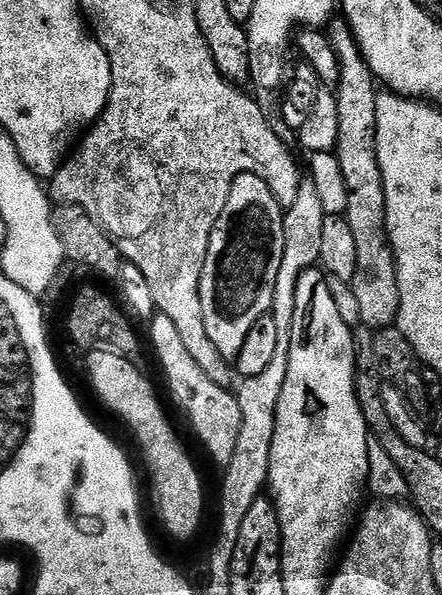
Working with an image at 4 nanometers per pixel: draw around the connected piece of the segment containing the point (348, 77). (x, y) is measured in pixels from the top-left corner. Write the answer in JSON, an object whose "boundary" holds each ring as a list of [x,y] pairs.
{"boundary":[[[336,18],[327,25],[326,35],[338,58],[340,77],[334,86],[338,108],[338,134],[334,154],[346,182],[345,220],[353,231],[358,251],[358,267],[351,288],[360,304],[361,325],[373,331],[391,327],[396,320],[400,299],[396,260],[388,242],[385,226],[385,188],[377,162],[376,123],[378,122],[378,81],[356,41],[348,21]]]}

